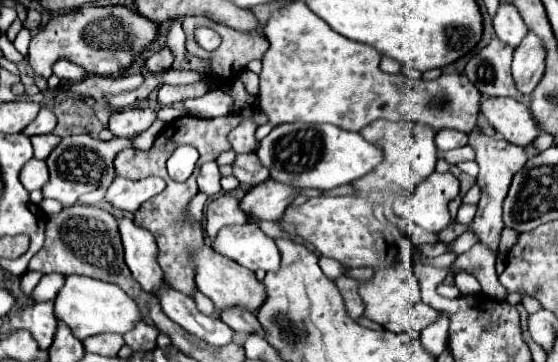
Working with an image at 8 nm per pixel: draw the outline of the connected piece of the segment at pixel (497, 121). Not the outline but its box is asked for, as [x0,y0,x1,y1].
[481,98,539,146]

